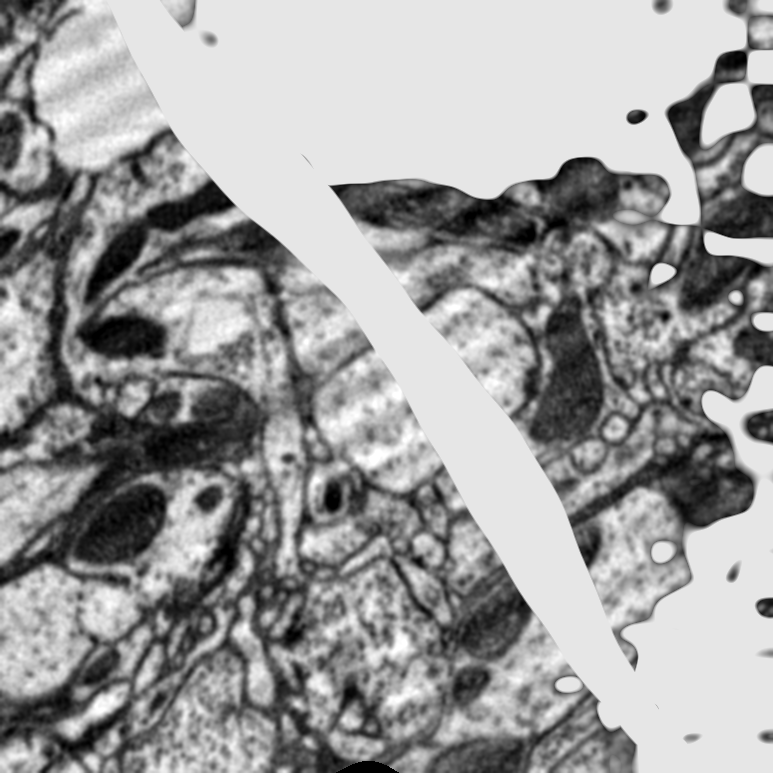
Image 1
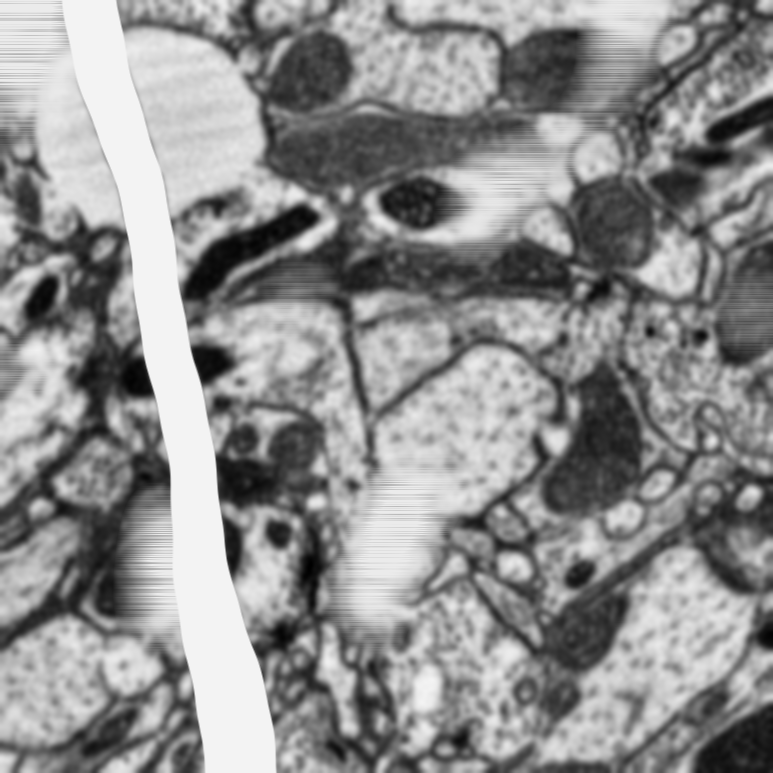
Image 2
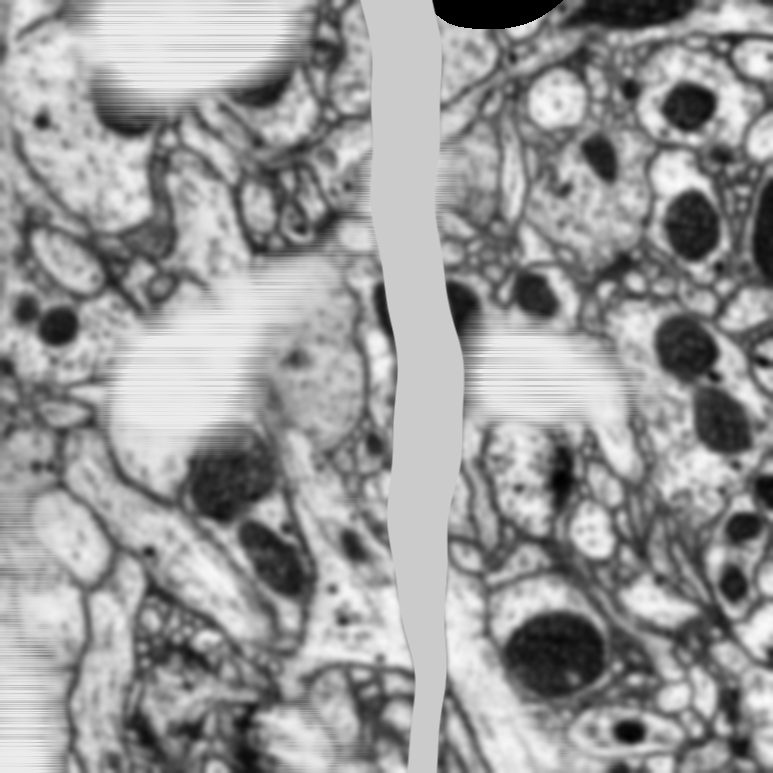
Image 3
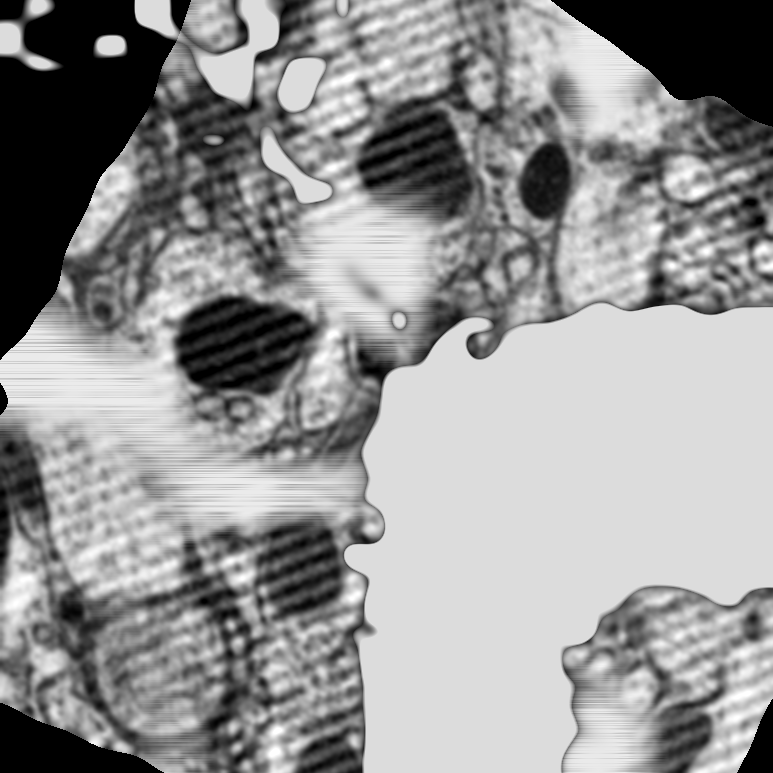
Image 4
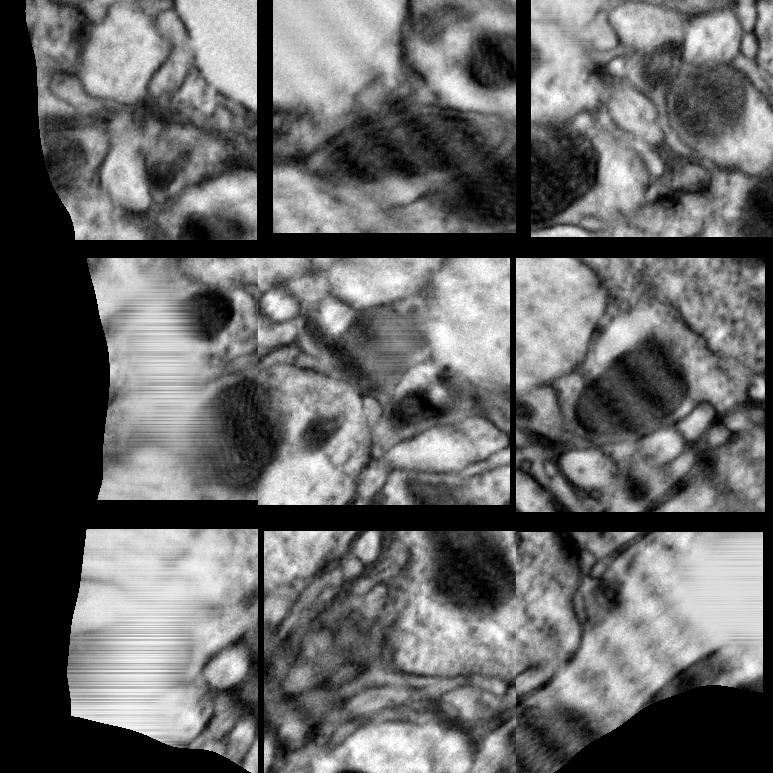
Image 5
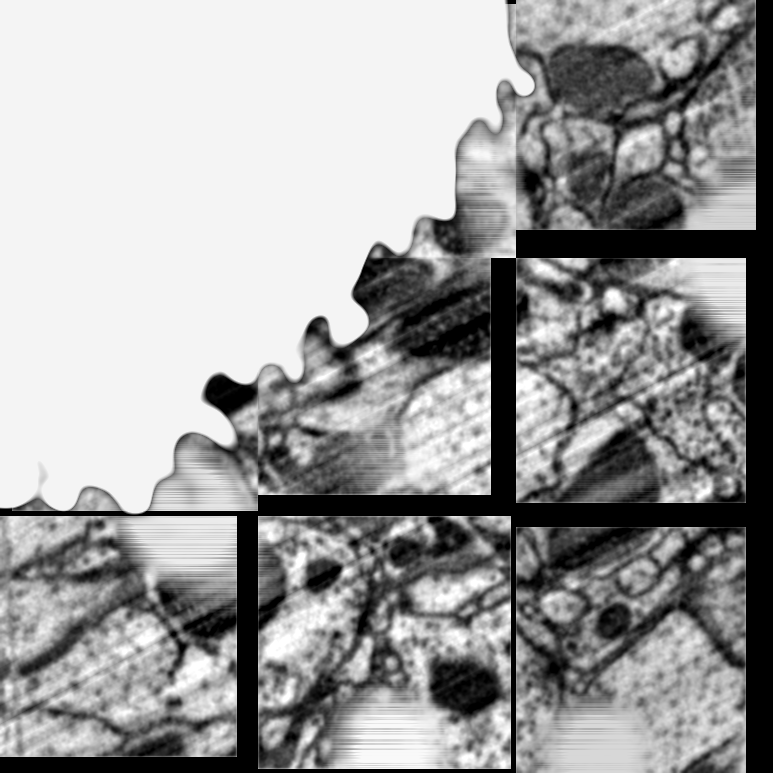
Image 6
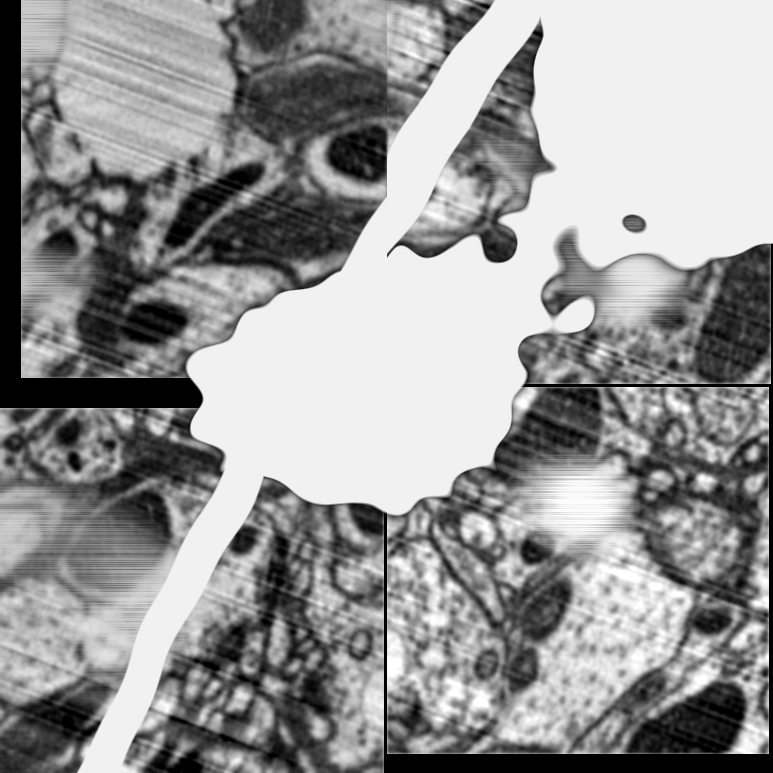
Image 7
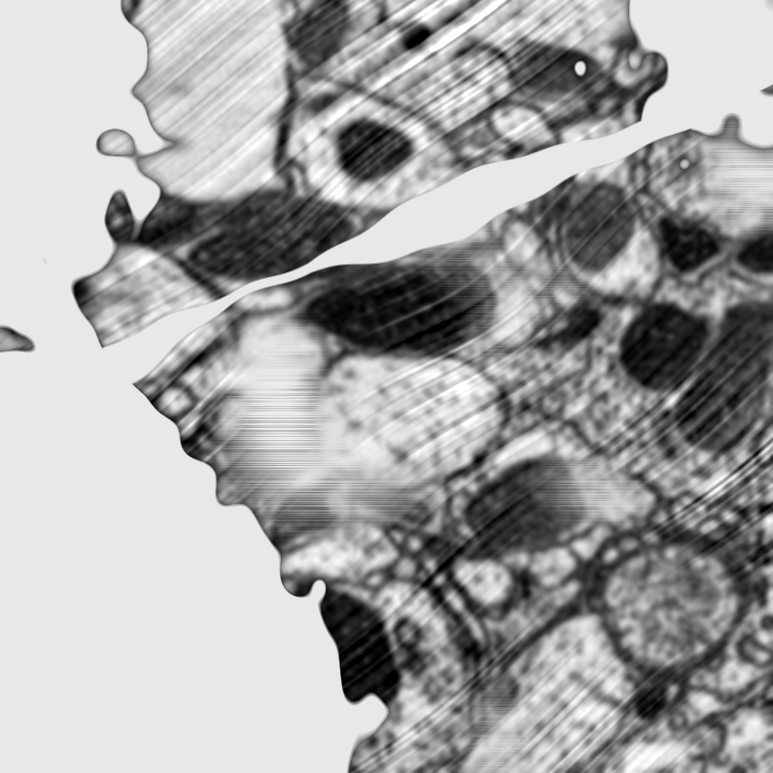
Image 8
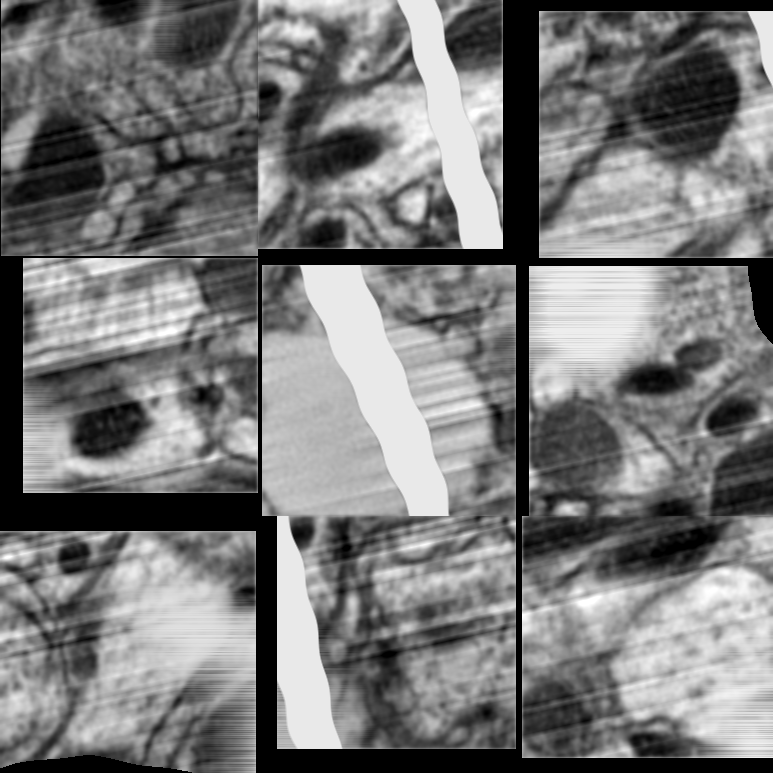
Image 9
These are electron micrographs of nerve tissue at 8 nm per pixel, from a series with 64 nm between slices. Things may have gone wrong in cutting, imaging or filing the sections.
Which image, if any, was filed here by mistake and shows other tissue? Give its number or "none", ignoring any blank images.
3

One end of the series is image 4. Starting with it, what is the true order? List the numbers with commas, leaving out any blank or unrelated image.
4, 8, 5, 6, 9, 7, 2, 1

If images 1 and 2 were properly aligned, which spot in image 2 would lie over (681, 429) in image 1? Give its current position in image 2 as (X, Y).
(732, 474)

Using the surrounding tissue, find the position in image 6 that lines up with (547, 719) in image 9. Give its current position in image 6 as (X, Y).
(337, 471)

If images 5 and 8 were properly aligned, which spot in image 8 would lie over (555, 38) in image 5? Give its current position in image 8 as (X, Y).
(434, 131)

